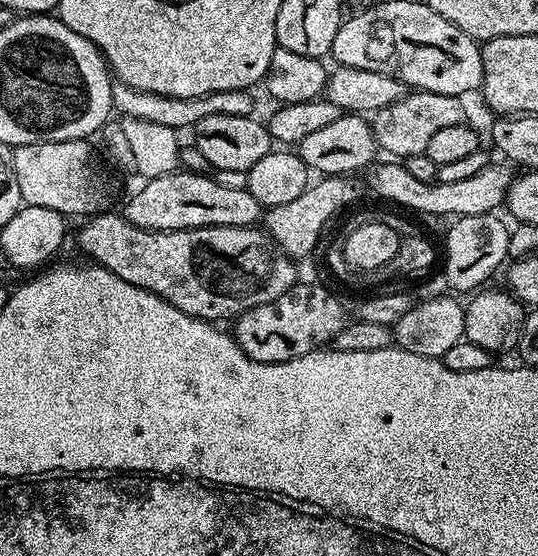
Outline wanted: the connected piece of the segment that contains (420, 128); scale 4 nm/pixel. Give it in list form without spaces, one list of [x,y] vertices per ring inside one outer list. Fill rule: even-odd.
[[[415,90],[404,94],[401,100],[381,108],[373,116],[373,129],[378,149],[394,156],[399,160],[406,160],[426,154],[429,148],[429,136],[436,134],[440,128],[449,128],[452,124],[465,121],[463,115],[462,97],[441,95],[438,92]],[[396,154],[396,155],[395,155]]]

